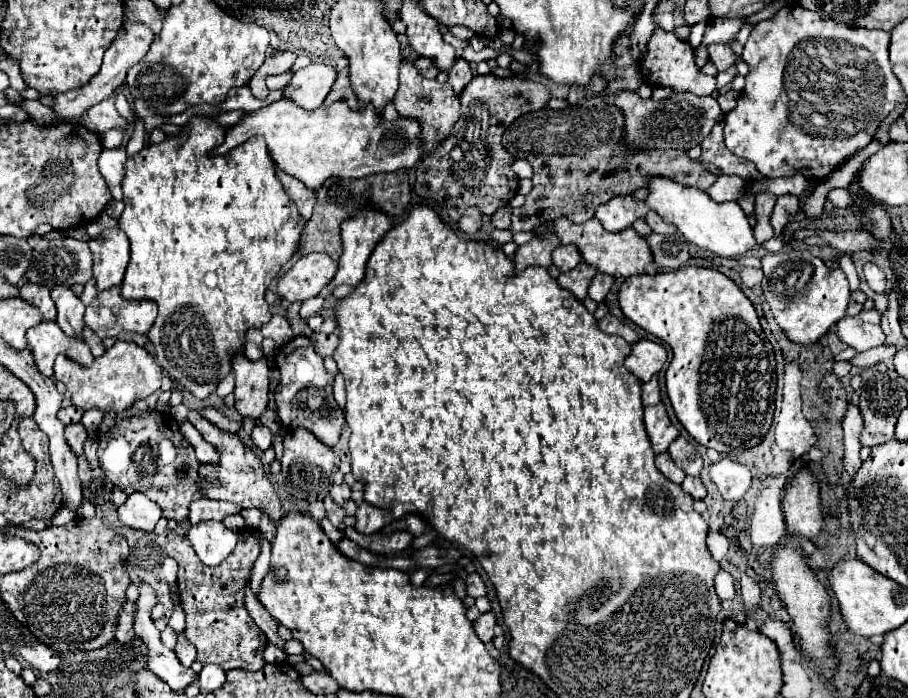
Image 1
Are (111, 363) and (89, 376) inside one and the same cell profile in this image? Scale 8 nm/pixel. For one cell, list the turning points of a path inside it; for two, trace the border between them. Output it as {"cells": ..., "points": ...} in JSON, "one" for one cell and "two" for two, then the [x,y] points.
{"cells":"one","points":[[101,374]]}

